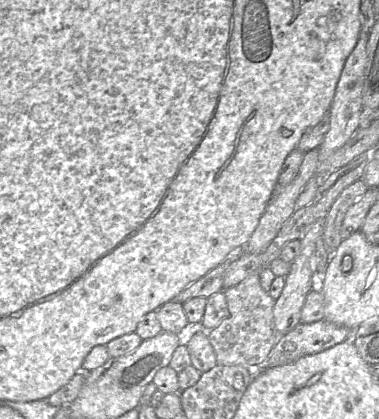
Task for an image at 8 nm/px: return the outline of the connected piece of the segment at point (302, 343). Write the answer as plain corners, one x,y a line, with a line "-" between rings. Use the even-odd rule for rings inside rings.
326,321
299,323
293,330
277,338
277,342
259,367
262,370
286,365
297,359
324,351
352,336
352,330

